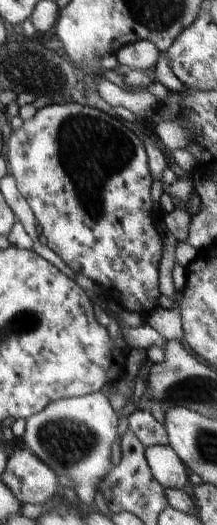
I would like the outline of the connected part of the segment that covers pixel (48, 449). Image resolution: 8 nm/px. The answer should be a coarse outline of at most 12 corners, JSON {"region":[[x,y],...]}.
{"region":[[103,390],[50,403],[22,442],[101,502],[119,417]]}

